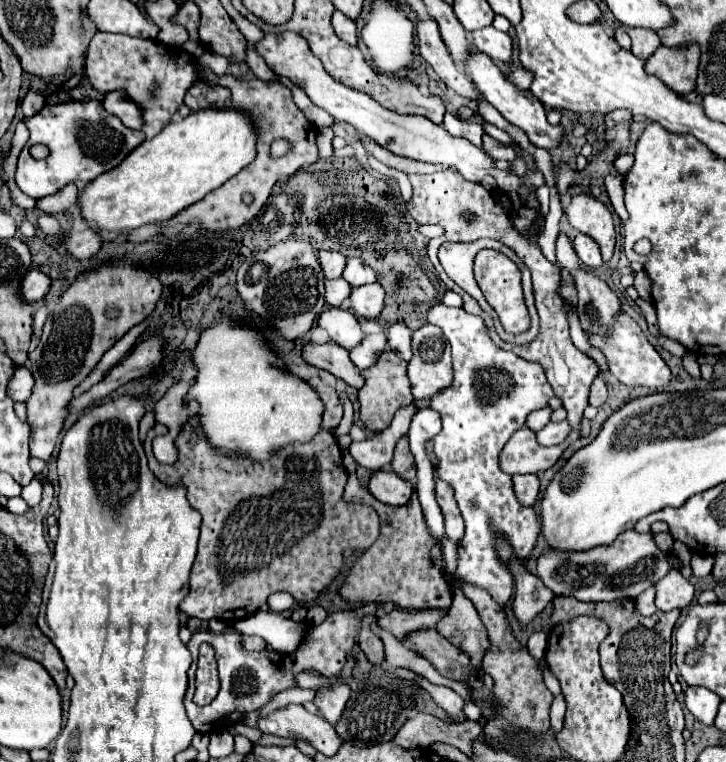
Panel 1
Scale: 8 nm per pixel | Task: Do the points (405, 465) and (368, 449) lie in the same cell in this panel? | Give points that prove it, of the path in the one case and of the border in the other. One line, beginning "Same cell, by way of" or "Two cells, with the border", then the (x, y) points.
Two cells, with the border (387, 468), (388, 465), (391, 463), (391, 460), (393, 459), (394, 449), (397, 445), (397, 442), (400, 439), (402, 439), (402, 437), (406, 436)

